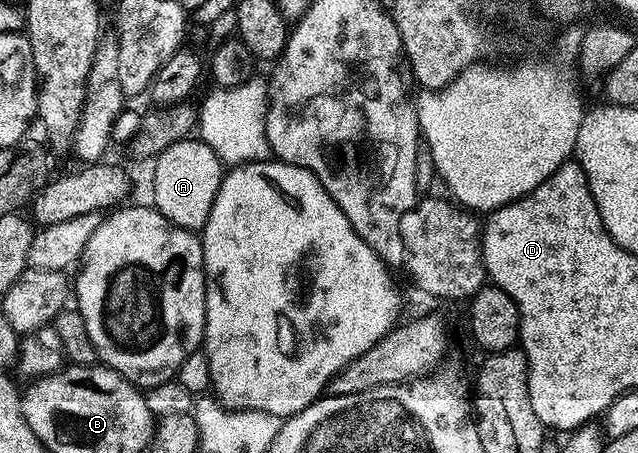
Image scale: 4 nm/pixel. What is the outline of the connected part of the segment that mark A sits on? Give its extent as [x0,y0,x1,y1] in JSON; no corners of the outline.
[153,138,225,232]

